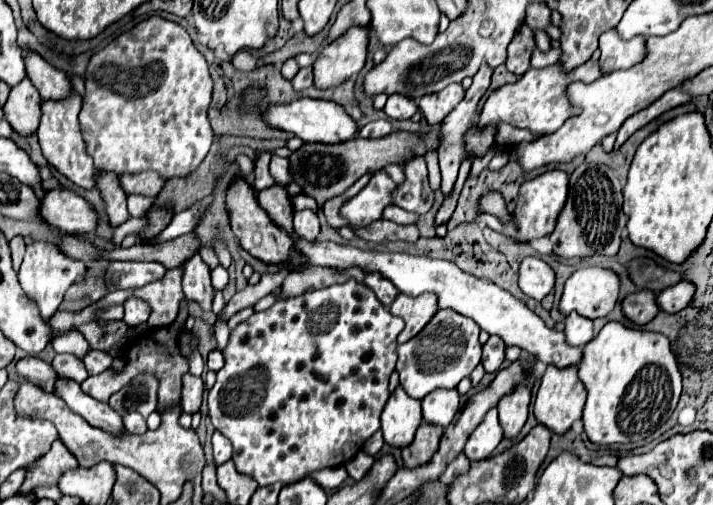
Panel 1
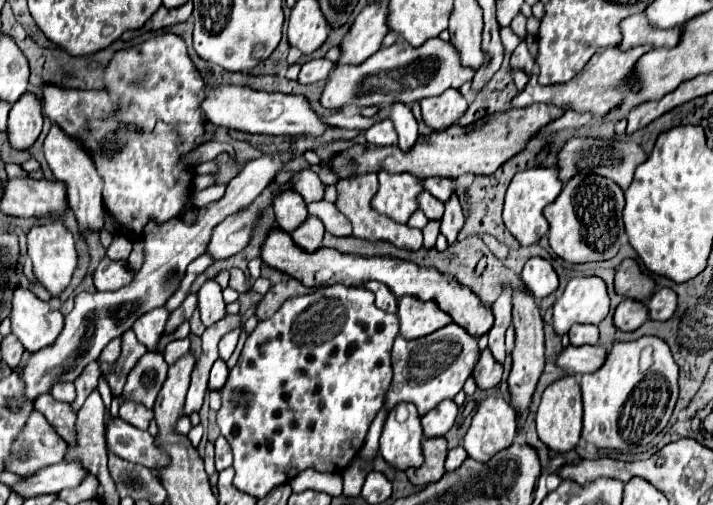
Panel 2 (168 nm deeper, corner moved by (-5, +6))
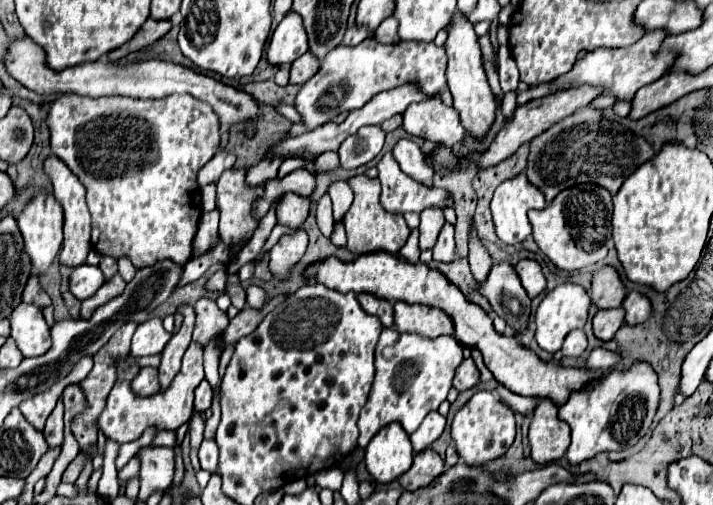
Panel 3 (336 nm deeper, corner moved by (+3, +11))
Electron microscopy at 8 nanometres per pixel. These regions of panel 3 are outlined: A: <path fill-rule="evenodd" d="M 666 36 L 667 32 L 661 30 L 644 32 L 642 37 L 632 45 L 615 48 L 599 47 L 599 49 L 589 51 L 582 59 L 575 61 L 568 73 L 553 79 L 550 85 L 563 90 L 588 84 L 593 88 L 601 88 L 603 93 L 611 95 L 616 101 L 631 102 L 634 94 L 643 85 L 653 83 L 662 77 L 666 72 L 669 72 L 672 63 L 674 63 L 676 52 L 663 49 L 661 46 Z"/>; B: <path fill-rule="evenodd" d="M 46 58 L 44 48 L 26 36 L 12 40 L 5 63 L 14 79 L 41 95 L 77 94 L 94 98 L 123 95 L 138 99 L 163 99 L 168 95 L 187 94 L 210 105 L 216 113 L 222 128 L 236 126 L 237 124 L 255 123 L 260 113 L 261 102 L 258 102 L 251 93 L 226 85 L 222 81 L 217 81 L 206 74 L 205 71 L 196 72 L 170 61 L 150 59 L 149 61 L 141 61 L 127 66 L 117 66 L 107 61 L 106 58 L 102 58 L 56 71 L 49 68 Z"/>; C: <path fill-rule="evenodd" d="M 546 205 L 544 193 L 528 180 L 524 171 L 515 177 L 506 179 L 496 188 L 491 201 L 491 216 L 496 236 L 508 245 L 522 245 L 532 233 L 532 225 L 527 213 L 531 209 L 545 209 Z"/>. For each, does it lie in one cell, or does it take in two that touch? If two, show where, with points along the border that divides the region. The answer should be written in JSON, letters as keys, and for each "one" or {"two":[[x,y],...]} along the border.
{"A":"one","B":"one","C":"one"}

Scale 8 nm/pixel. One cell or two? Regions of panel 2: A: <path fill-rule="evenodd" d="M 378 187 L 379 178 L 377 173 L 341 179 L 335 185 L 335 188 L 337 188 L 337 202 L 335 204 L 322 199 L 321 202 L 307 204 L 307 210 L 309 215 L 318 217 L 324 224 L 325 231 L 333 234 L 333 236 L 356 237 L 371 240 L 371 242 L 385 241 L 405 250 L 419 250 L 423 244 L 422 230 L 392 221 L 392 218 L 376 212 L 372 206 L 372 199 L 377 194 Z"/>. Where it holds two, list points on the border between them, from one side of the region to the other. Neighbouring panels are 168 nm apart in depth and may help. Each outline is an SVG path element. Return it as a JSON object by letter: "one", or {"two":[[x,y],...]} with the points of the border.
{"A":{"two":[[335,204],[337,210],[351,224],[353,236]]}}

